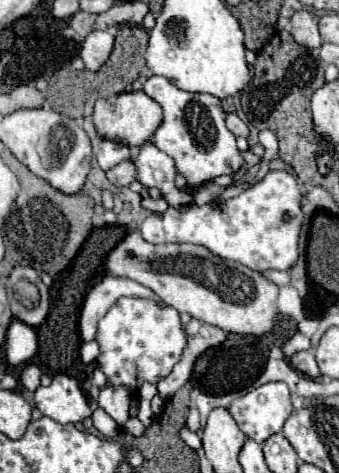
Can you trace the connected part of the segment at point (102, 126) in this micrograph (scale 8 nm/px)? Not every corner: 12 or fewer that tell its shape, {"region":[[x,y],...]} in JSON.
{"region":[[143,91],[95,103],[99,135],[141,147],[161,125]]}

